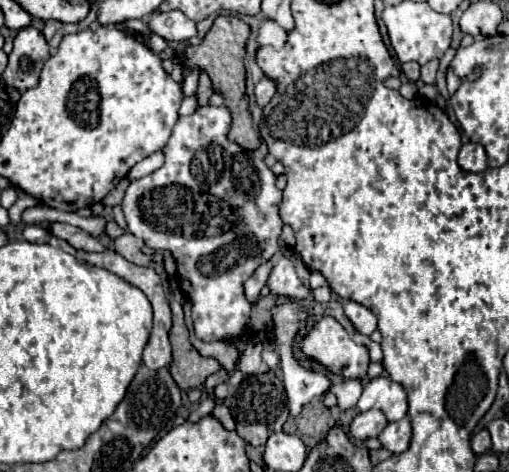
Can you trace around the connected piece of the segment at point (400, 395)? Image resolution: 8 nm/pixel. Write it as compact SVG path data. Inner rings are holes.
M378 376L364 386L356 408L360 412L380 410L380 412L384 412L384 416L390 422L402 420L408 412L406 390L398 382L394 382L386 376Z

